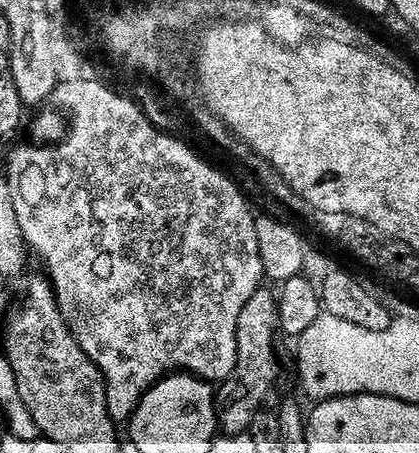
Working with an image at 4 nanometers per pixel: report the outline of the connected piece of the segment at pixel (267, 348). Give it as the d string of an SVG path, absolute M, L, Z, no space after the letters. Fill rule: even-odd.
M260 288L241 308L241 318L237 320L237 364L217 390L217 426L224 435L246 434L252 429L251 421L275 382L276 303L274 293Z

